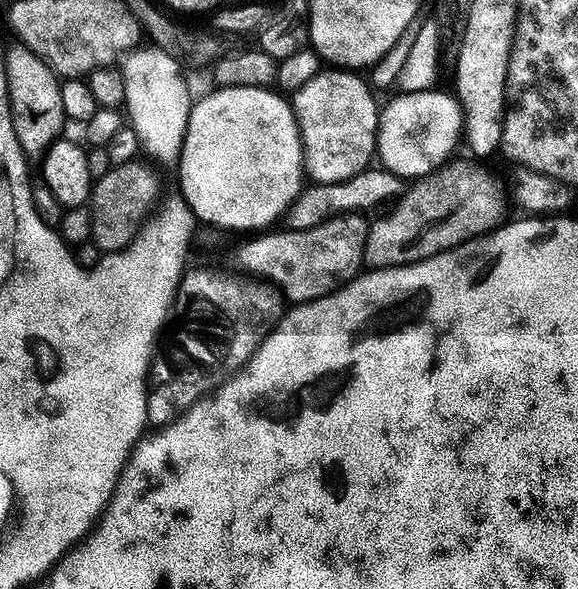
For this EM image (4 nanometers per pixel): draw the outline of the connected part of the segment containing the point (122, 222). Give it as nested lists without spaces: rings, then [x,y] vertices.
[[[137,160],[130,164],[113,166],[106,172],[106,176],[93,181],[90,199],[90,213],[92,215],[92,236],[90,240],[101,252],[124,250],[134,240],[134,236],[149,217],[150,209],[148,210],[148,208],[151,206],[160,186],[155,174],[148,167],[143,166],[142,162]]]

